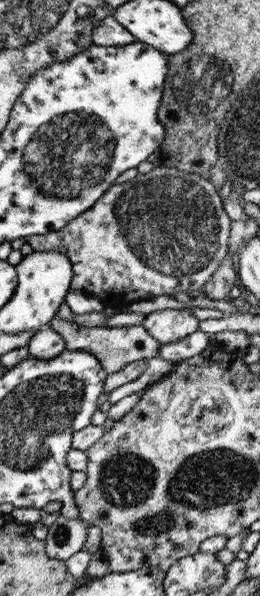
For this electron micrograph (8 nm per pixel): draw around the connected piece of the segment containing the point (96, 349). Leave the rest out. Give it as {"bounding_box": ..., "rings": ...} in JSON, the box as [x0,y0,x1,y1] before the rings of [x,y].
{"bounding_box":[48,316,162,375],"rings":[[[54,316],[48,326],[64,338],[66,350],[96,355],[108,375],[124,370],[132,362],[157,357],[161,352],[162,344],[142,325],[84,327]]]}

